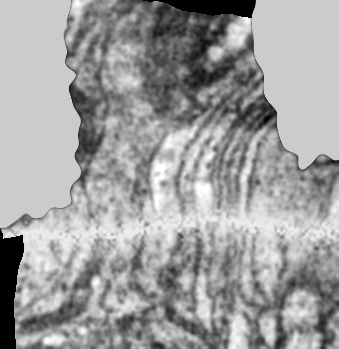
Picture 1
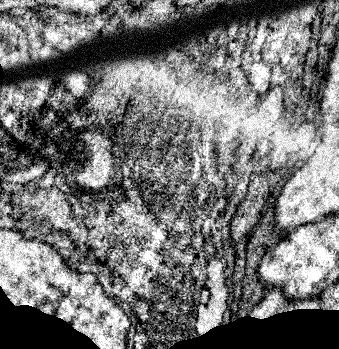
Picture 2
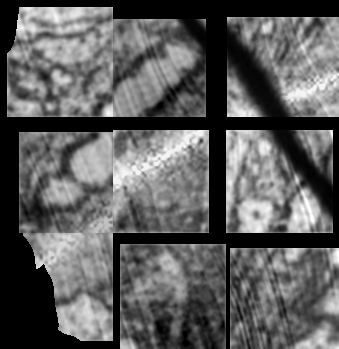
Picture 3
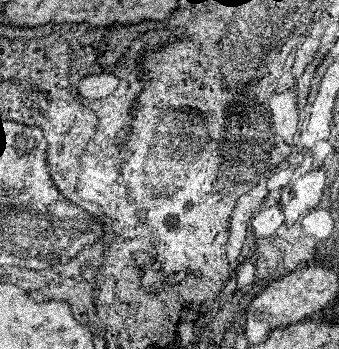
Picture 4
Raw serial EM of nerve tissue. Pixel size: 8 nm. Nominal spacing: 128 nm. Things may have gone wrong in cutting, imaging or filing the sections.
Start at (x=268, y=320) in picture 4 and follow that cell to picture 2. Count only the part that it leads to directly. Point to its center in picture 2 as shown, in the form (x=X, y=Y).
(x=331, y=182)

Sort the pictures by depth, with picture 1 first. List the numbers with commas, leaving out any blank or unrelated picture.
1, 3, 2, 4

